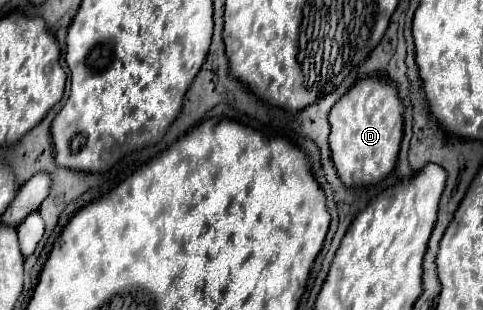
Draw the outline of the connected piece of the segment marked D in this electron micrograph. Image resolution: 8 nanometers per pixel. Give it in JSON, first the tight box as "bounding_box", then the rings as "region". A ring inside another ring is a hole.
{"bounding_box":[330,76,404,186],"region":[[[380,76],[358,80],[330,110],[330,150],[338,176],[346,186],[376,184],[388,176],[398,160],[404,128],[404,104],[398,96],[398,86]],[[352,164],[352,180],[350,180]]]}

